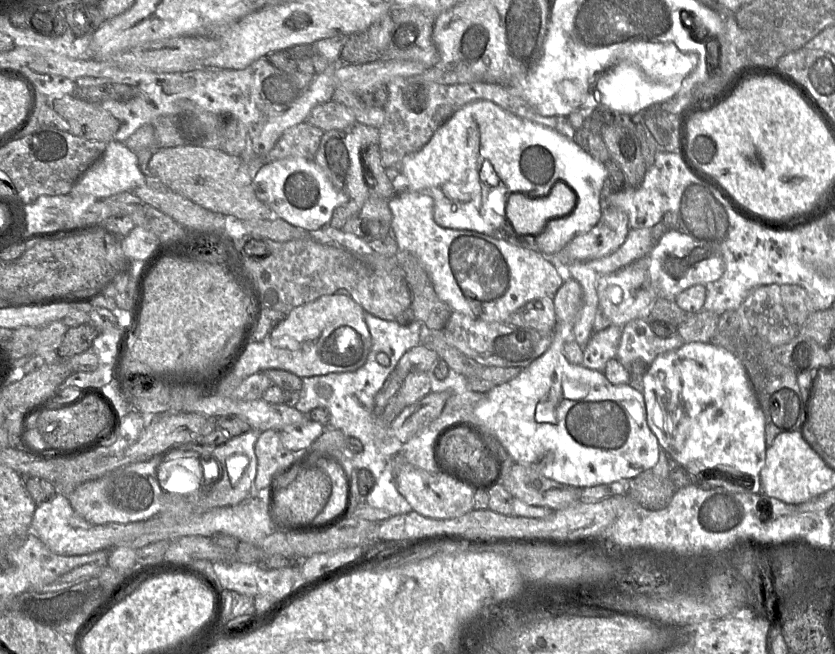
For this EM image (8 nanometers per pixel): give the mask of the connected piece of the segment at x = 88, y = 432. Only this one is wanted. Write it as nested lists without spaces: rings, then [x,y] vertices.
[[[89,395],[74,406],[43,412],[34,424],[46,445],[42,450],[54,450],[74,447],[106,433],[111,421],[109,407],[98,397]]]

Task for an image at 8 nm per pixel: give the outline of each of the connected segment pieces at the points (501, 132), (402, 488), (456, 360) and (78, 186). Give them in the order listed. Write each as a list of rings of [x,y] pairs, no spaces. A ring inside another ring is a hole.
[[[478,100],[457,110],[435,131],[423,148],[407,156],[403,161],[402,172],[398,172],[398,177],[392,184],[397,192],[409,190],[429,194],[434,200],[434,221],[441,227],[475,231],[504,239],[518,247],[538,251],[544,256],[552,256],[576,236],[589,232],[598,223],[606,176],[605,164],[586,153],[573,139],[520,118],[491,101]],[[557,182],[567,184],[575,192],[576,204],[573,211],[567,216],[548,221],[536,236],[517,235],[505,216],[509,195],[518,192],[532,198],[545,197]]]
[[[403,456],[393,458],[394,476],[399,493],[414,512],[432,519],[452,519],[474,509],[475,489],[440,472],[429,473],[409,463]]]
[[[421,325],[420,345],[436,352],[439,359],[444,360],[451,370],[464,376],[473,392],[488,392],[507,383],[522,371],[519,367],[481,366],[449,344],[443,331],[429,330]]]
[[[112,140],[102,156],[78,178],[69,195],[72,197],[92,196],[95,200],[102,200],[122,192],[133,192],[145,182],[146,177],[139,168],[136,153],[129,150],[123,142]]]

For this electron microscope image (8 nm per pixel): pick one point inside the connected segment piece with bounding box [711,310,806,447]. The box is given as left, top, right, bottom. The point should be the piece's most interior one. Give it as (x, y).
(775, 385)

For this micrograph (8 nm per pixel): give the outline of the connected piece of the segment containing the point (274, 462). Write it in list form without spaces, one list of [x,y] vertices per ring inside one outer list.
[[[268,429],[259,432],[254,450],[257,458],[257,470],[249,497],[265,497],[267,502],[270,489],[268,485],[273,474],[287,466],[299,464],[304,454],[311,448],[303,452],[287,450],[281,443],[279,430]]]

